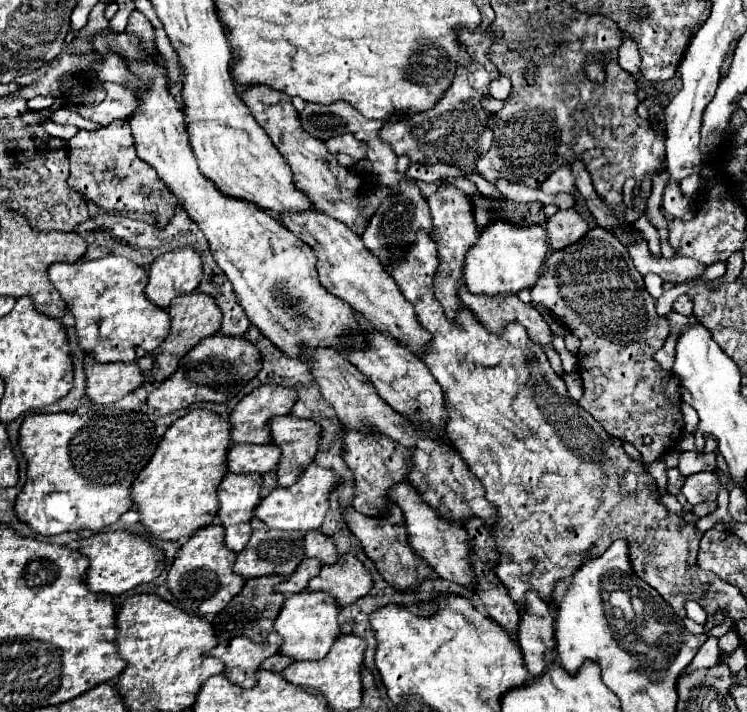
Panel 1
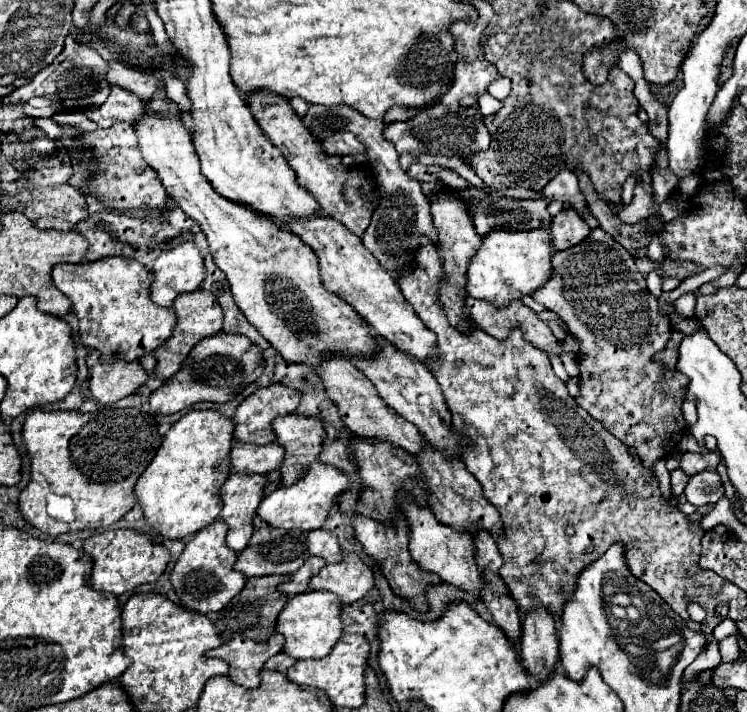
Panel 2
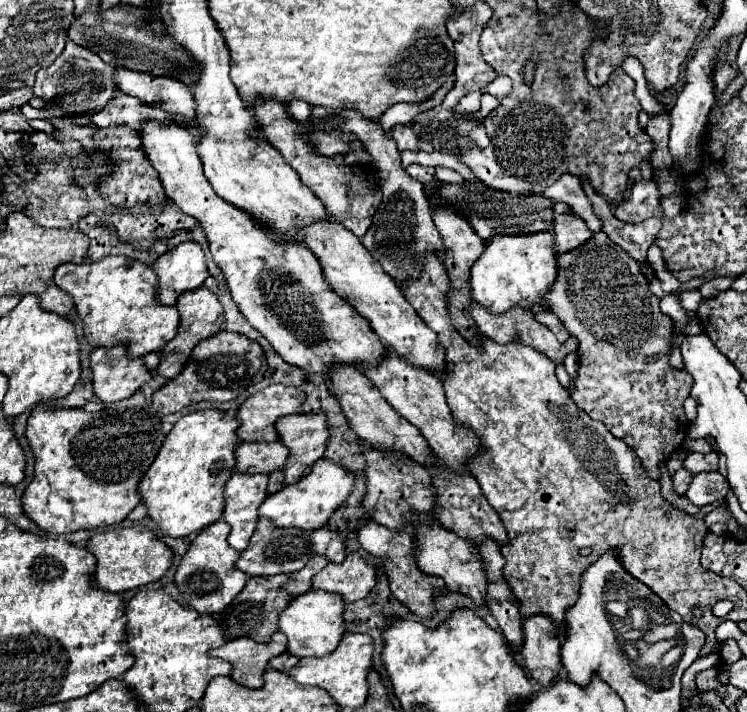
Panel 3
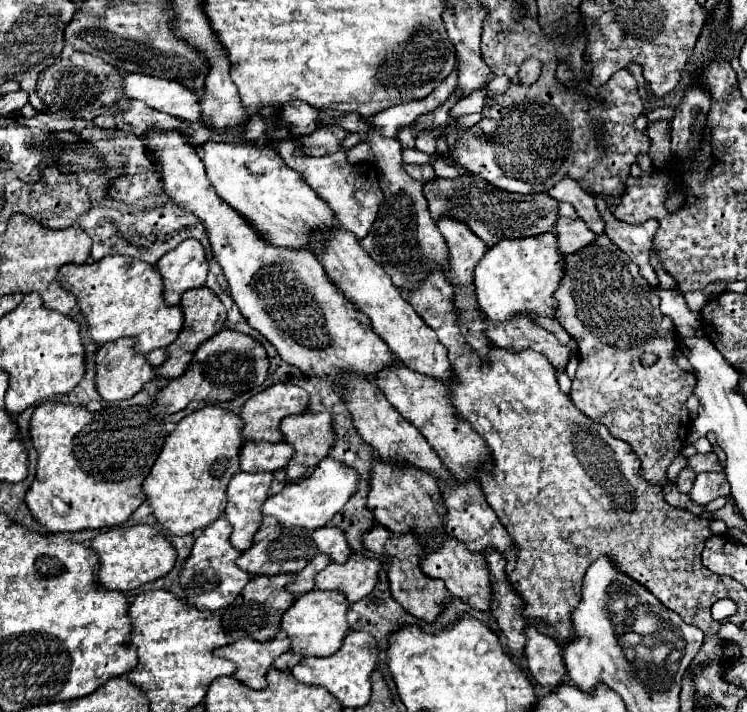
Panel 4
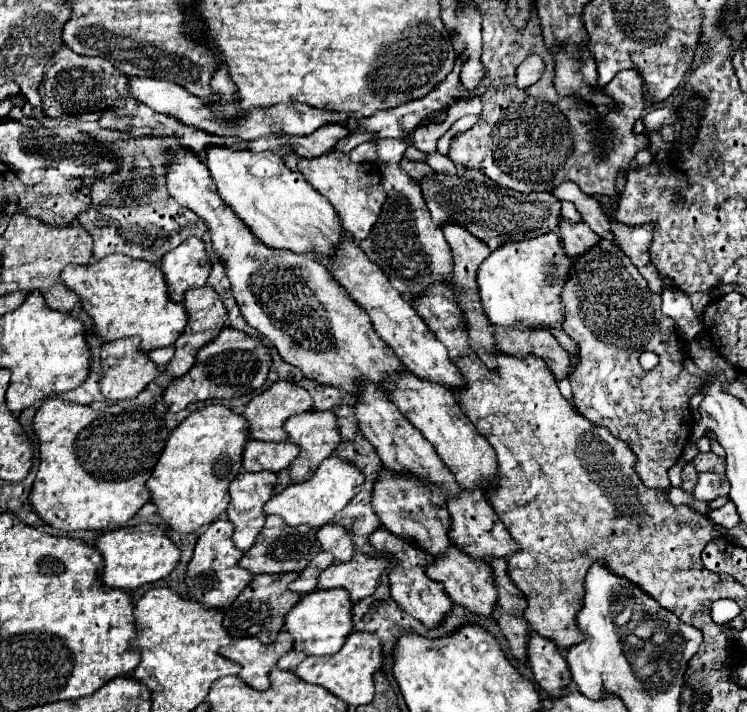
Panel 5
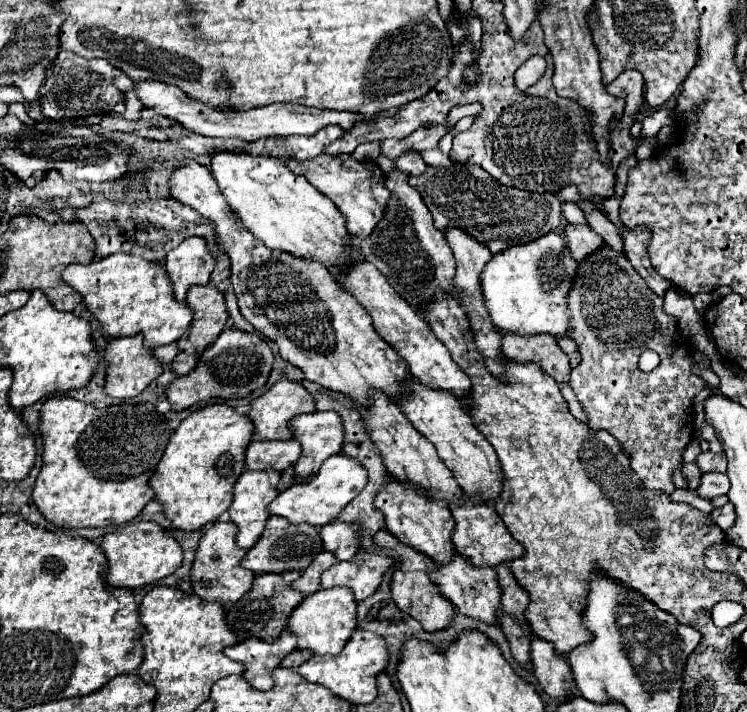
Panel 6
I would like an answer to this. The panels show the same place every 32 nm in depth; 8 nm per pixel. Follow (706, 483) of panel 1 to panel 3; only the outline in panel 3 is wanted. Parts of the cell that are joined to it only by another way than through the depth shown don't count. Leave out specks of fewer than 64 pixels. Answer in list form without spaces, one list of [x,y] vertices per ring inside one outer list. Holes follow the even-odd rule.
[[[700,472],[692,478],[686,498],[696,506],[706,506],[718,502],[728,492],[728,482],[718,472]]]

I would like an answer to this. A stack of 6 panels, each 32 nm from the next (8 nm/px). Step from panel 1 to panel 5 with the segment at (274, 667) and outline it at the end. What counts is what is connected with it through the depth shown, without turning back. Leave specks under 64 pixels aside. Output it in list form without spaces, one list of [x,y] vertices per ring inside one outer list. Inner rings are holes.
[[[290,650],[288,654],[284,654],[284,656],[278,660],[276,668],[282,668],[282,670],[294,670],[304,658],[306,658],[304,652],[292,652],[292,650]]]

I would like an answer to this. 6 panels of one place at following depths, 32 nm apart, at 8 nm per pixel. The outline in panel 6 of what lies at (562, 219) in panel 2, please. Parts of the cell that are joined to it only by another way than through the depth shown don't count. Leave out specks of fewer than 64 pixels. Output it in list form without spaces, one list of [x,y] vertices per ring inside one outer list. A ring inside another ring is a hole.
[[[566,224],[562,236],[574,260],[582,260],[604,244],[604,240],[588,224]]]

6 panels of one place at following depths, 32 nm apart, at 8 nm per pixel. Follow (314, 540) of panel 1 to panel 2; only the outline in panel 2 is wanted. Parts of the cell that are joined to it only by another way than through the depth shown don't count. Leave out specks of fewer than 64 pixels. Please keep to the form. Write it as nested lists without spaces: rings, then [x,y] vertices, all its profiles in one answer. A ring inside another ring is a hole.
[[[312,530],[308,532],[308,554],[310,556],[320,556],[324,558],[326,564],[334,564],[342,558],[342,552],[340,552],[340,546],[338,546],[338,540],[334,534],[330,532],[324,532],[324,530]]]

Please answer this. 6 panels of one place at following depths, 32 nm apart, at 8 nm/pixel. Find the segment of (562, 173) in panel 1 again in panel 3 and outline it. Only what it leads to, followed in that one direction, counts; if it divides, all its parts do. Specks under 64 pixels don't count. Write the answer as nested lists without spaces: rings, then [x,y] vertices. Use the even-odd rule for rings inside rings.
[[[564,172],[552,186],[546,188],[544,196],[552,198],[552,200],[560,200],[560,202],[566,202],[574,214],[578,214],[580,218],[584,218],[584,222],[588,224],[588,228],[592,232],[600,230],[602,228],[602,222],[598,220],[598,216],[592,212],[592,204],[590,200],[586,198],[582,186],[580,186],[580,180],[576,180],[574,174],[568,174]]]

